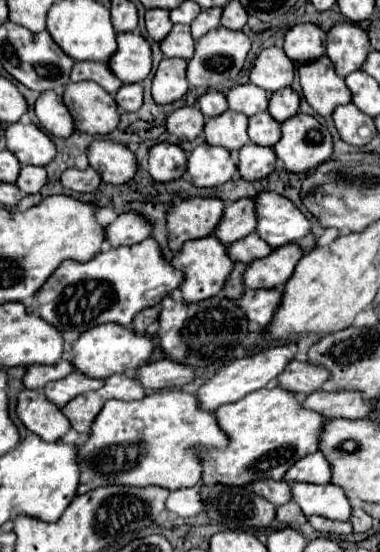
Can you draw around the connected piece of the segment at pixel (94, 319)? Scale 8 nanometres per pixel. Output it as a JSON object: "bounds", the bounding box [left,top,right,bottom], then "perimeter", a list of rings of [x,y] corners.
{"bounds":[28,238,184,342],"perimeter":[[[146,238],[140,244],[134,246],[120,246],[120,248],[108,248],[104,252],[98,252],[96,258],[92,258],[90,262],[74,262],[74,260],[66,260],[58,266],[58,270],[54,270],[54,274],[48,278],[48,282],[38,290],[38,294],[34,294],[32,302],[28,304],[28,310],[36,316],[40,316],[42,320],[46,320],[48,324],[56,326],[62,336],[68,342],[74,342],[84,330],[90,330],[98,324],[106,324],[106,322],[116,322],[120,326],[130,328],[132,326],[132,318],[150,306],[158,306],[162,302],[164,296],[168,296],[172,290],[176,290],[182,282],[184,274],[176,268],[170,266],[168,260],[162,258],[162,252],[158,250],[158,244],[152,238]]]}

